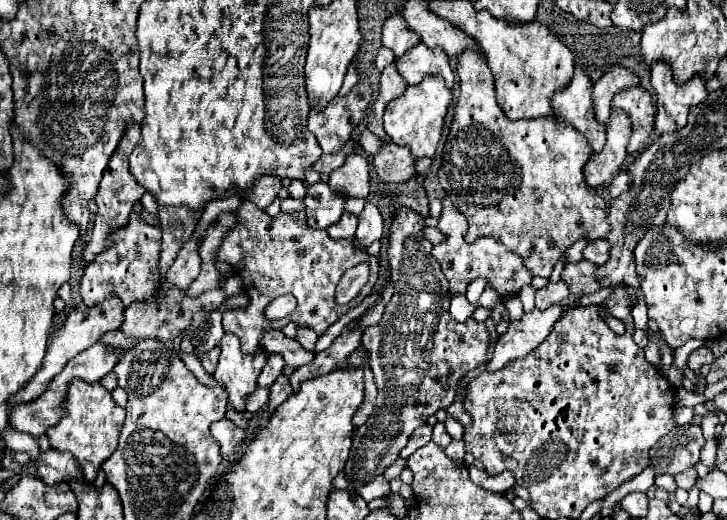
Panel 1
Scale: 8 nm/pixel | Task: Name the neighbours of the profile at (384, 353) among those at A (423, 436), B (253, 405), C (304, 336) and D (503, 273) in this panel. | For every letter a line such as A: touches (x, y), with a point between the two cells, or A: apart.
A: touches (409, 437)
B: apart
C: apart
D: touches (442, 271)

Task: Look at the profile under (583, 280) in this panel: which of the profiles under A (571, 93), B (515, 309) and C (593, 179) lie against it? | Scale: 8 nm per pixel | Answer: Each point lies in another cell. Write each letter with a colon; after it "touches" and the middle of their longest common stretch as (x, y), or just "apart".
A: apart
B: apart
C: apart

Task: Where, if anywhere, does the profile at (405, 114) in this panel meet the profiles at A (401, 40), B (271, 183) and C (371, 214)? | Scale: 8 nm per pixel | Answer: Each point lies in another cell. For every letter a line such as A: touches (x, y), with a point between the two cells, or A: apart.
A: apart
B: apart
C: apart

